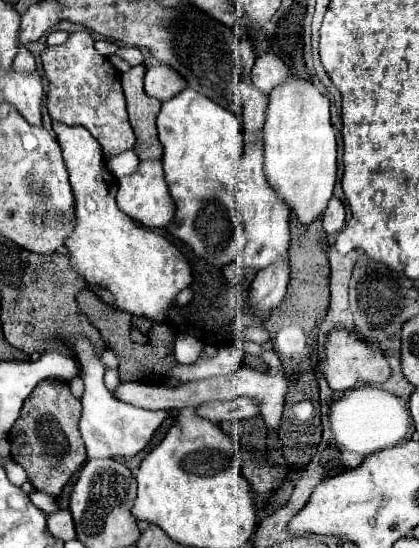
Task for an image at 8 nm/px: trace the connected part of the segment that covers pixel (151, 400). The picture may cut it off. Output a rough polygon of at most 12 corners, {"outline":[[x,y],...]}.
{"outline":[[240,365],[178,387],[120,381],[116,397],[142,409],[184,409],[250,397],[274,435],[292,379]]}

